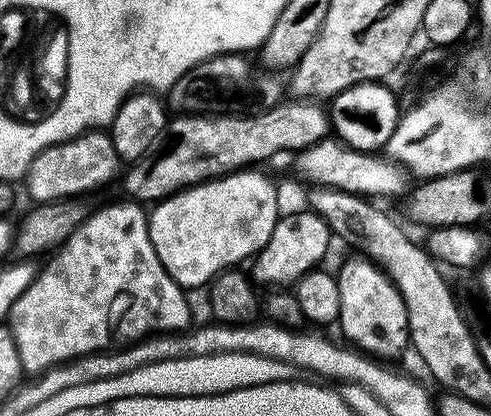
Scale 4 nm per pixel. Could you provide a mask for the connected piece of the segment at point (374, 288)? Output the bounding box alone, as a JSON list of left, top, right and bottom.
[337,254,409,362]

